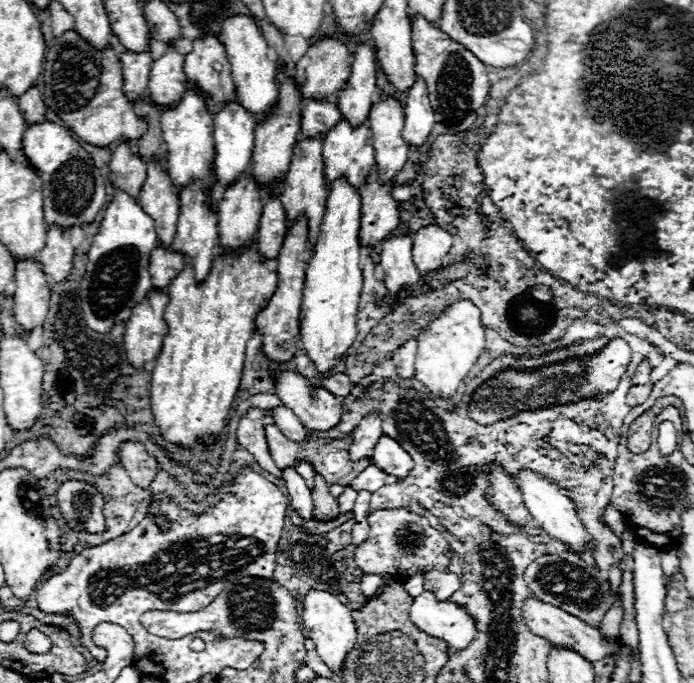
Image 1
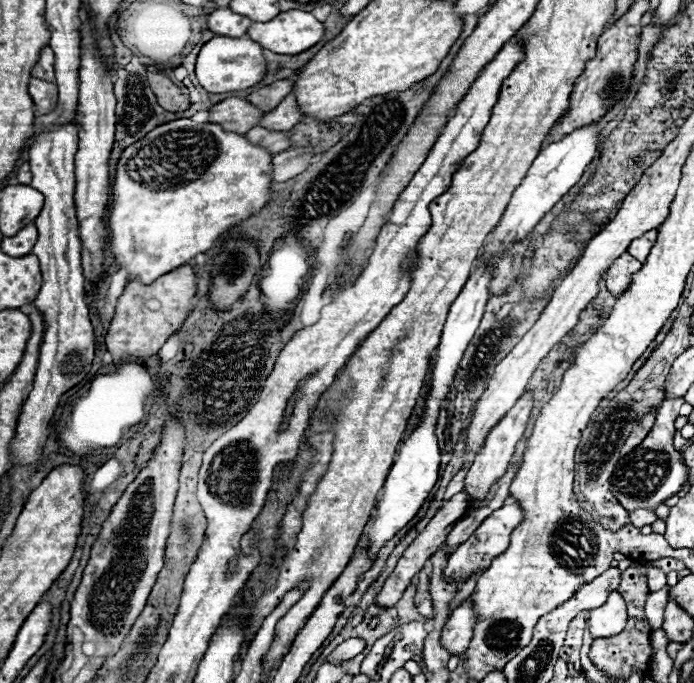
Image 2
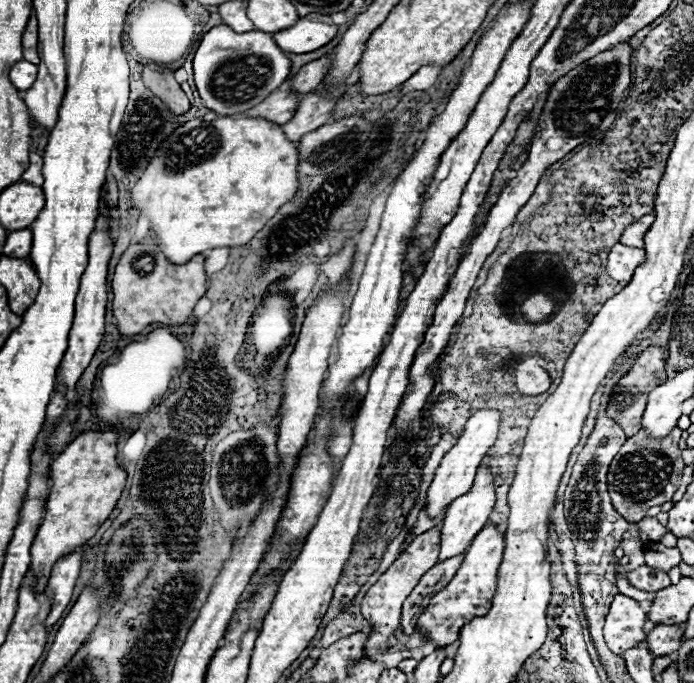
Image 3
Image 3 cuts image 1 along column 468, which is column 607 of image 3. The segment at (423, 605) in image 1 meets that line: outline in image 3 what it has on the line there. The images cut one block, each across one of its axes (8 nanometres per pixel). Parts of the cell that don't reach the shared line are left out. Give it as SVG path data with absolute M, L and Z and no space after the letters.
M624 594L614 596L604 624L606 644L614 652L624 654L626 648L632 648L634 644L646 638L644 622L646 622L646 612L640 608L636 600Z

